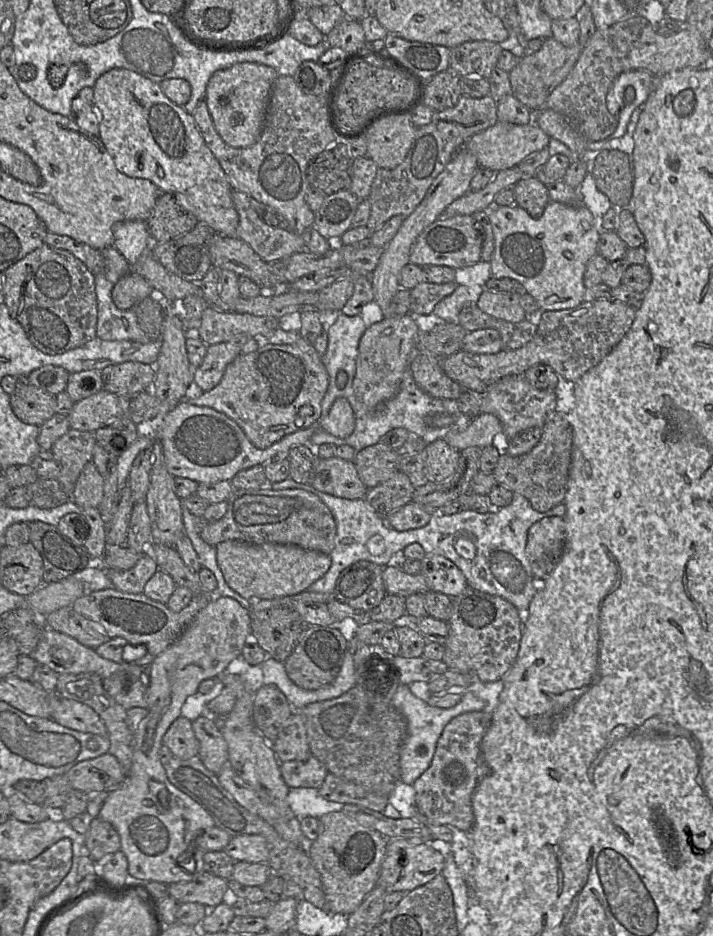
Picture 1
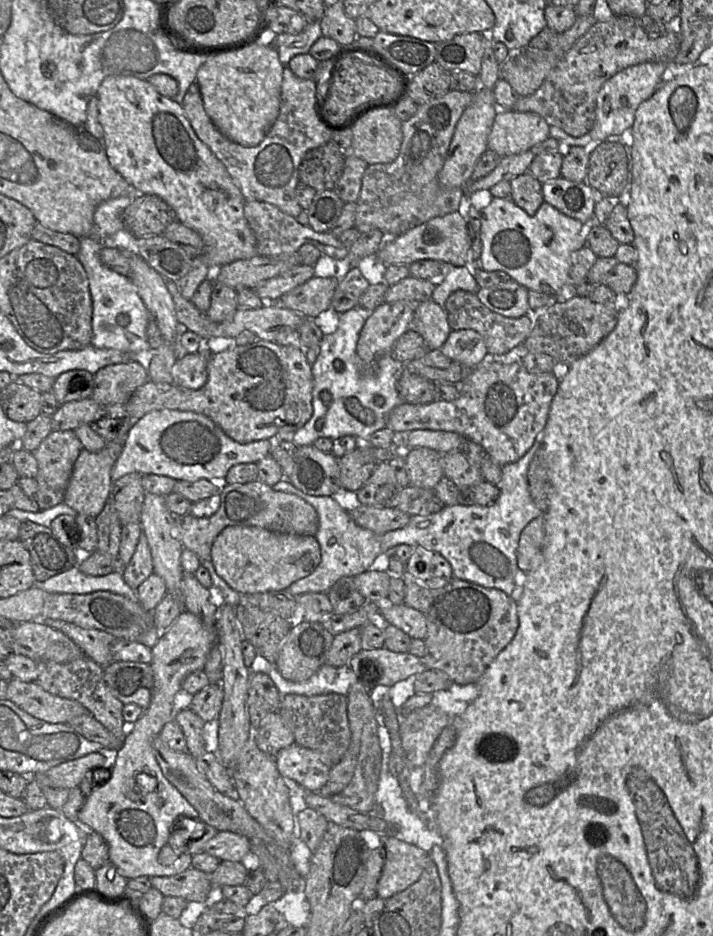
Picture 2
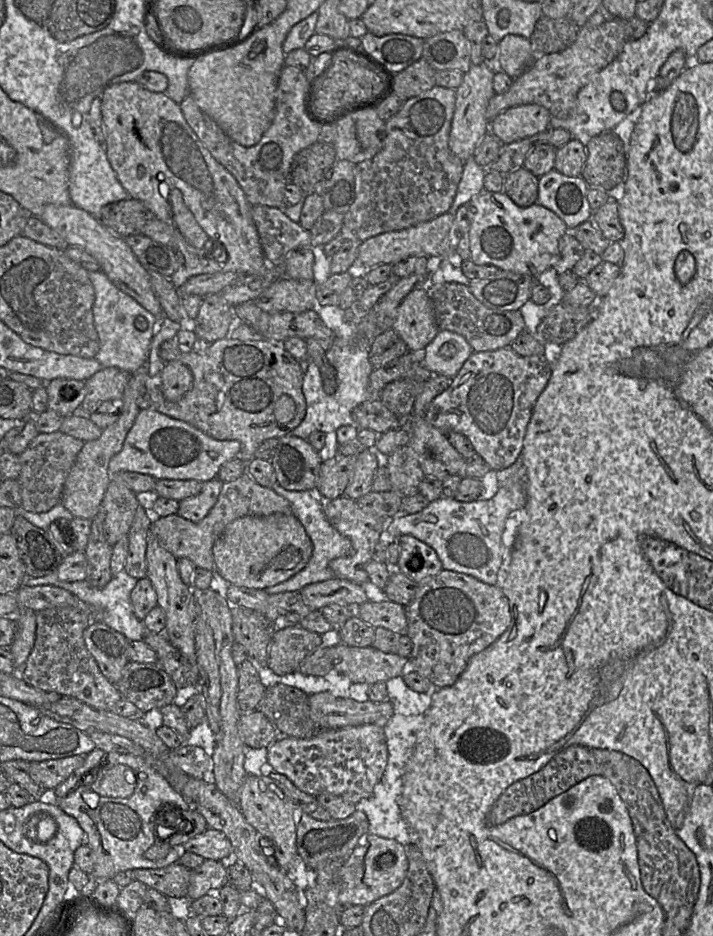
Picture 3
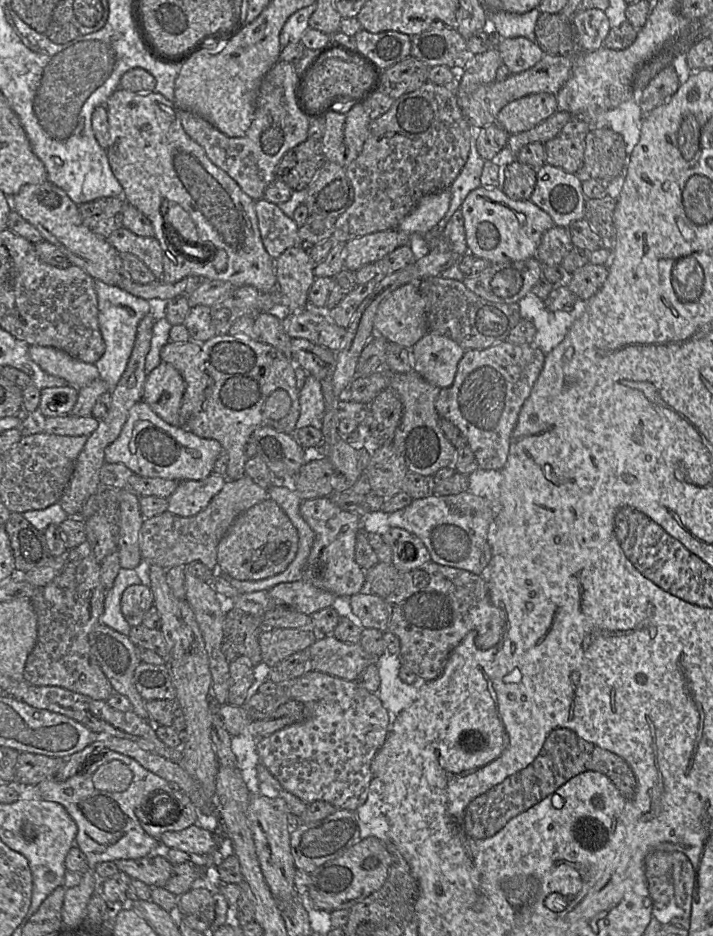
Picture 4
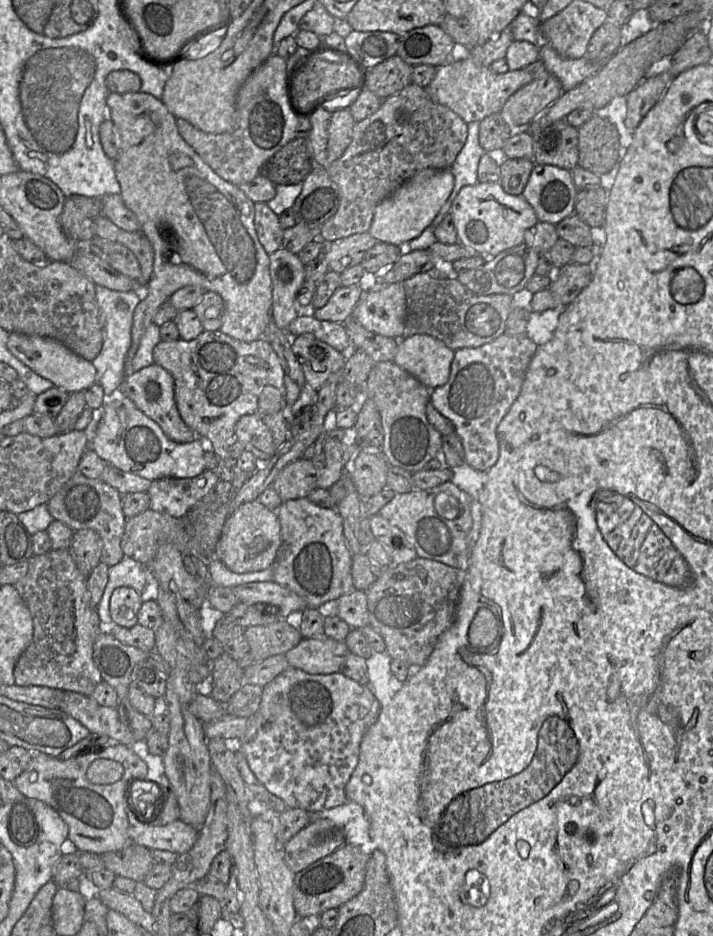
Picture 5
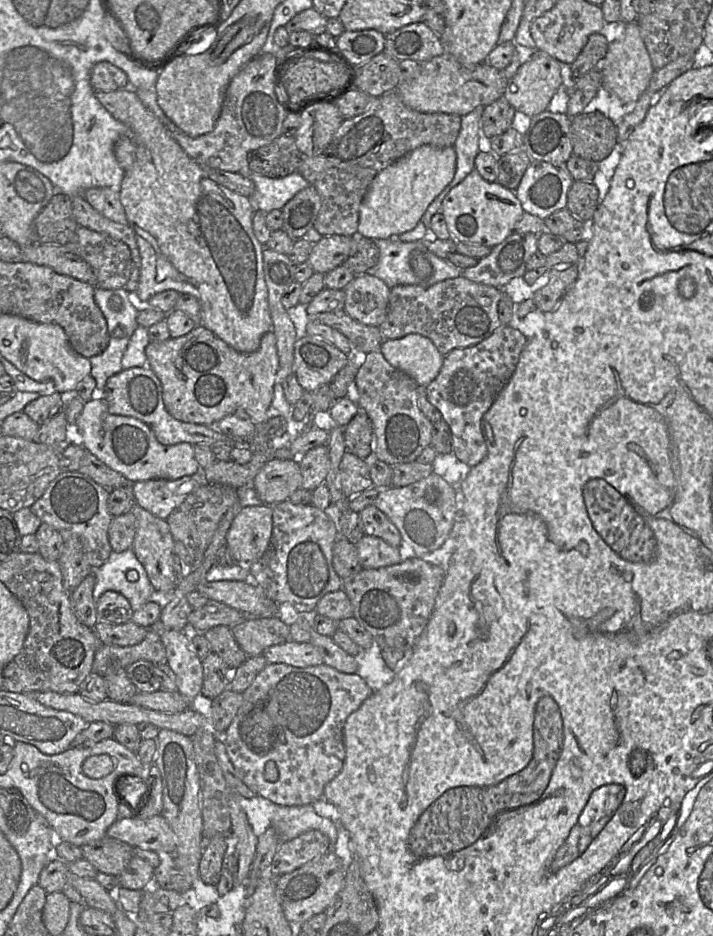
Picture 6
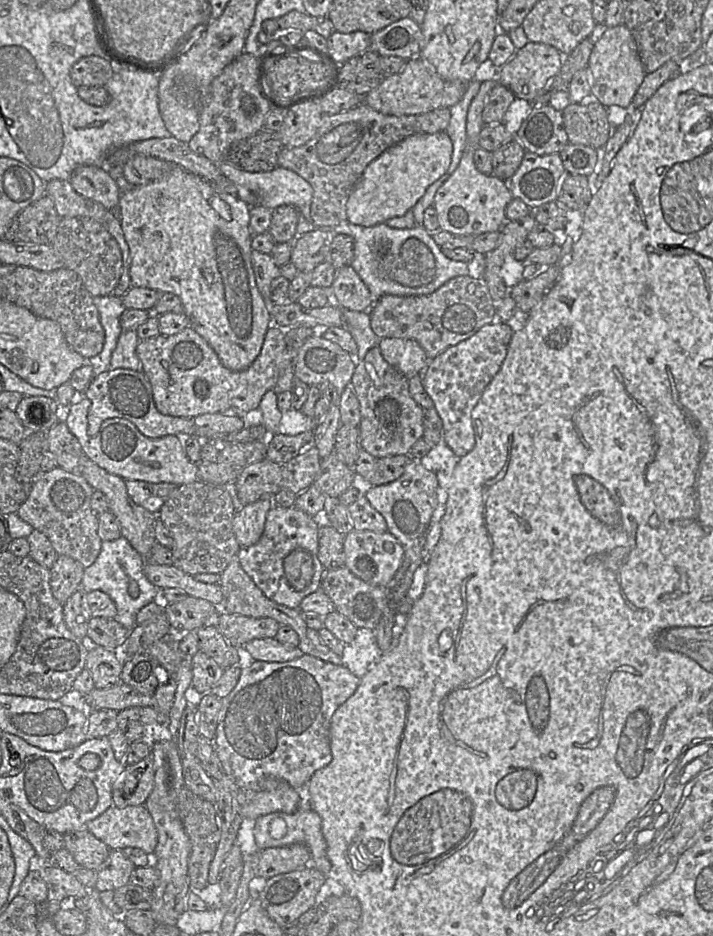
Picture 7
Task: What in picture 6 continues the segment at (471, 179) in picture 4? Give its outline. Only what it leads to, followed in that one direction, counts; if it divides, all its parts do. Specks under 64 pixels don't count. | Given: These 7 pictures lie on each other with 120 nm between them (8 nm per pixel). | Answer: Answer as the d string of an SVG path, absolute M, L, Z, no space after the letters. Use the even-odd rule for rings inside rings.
M483 106L476 107L470 113L461 116L461 127L457 139L453 145L456 152L456 171L451 182L431 202L421 221L428 229L434 214L440 212L442 201L450 190L460 183L474 168L475 158L481 151L481 127L480 119Z

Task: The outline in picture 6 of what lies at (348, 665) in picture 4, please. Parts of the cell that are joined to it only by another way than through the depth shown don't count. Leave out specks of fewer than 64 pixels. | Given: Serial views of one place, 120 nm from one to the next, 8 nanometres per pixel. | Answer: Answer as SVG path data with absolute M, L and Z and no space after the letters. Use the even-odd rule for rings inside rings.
M289 640L283 644L273 645L263 652L268 663L283 663L294 667L310 667L323 664L319 650L310 642Z

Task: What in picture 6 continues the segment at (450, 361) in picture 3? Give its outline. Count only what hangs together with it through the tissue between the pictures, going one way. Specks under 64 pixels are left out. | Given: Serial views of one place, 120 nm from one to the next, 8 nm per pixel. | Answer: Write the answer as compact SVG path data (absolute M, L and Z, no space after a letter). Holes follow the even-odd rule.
M421 334L384 340L380 352L393 367L423 387L438 376L444 359L433 342Z

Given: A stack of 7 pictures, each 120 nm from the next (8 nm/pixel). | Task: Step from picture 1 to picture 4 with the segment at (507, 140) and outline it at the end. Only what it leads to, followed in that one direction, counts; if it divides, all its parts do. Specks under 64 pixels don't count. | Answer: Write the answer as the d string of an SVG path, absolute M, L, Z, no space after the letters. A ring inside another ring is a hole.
M536 93L507 104L498 113L496 123L509 135L530 130L553 115L557 109L556 95Z

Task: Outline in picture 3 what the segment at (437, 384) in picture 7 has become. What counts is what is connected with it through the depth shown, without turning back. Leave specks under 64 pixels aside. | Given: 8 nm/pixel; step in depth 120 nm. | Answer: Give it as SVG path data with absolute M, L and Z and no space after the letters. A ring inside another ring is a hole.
M511 346L473 352L448 389L430 403L425 419L443 432L463 434L492 470L505 469L521 455L532 410L551 374L544 355L519 356Z

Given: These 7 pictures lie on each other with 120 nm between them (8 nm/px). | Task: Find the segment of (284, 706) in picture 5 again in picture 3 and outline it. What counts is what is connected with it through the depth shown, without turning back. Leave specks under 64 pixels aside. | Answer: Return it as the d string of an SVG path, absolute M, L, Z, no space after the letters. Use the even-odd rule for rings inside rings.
M375 724L324 729L310 739L279 735L267 747L267 760L301 791L312 796L330 793L357 805L368 798L380 781L388 762L384 728Z

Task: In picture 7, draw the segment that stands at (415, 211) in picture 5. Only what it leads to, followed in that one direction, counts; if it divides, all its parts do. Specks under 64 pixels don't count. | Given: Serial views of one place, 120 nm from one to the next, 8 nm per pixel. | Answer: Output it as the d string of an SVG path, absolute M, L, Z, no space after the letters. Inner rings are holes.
M444 132L414 134L386 149L367 165L346 203L347 221L370 227L412 210L427 188L449 168L452 142Z

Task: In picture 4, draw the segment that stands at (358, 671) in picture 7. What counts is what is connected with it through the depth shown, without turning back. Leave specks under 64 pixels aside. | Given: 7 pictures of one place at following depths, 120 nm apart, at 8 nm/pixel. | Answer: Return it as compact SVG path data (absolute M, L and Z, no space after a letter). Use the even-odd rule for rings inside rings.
M383 653L375 665L380 676L380 687L375 694L383 707L395 717L417 698L417 684L407 684L400 679L399 669L402 664L398 655Z

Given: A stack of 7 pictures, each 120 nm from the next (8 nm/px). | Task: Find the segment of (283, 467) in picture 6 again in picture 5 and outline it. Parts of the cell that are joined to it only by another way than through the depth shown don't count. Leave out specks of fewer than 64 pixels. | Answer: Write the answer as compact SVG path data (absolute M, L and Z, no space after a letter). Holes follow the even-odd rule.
M298 459L290 463L278 474L271 487L283 502L307 497L317 488L313 462Z

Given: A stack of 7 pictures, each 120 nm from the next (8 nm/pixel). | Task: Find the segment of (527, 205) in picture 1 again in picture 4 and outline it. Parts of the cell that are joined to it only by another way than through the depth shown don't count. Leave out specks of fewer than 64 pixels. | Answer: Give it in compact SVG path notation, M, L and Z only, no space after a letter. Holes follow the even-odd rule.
M518 160L502 168L501 189L513 200L529 200L536 185L537 169Z

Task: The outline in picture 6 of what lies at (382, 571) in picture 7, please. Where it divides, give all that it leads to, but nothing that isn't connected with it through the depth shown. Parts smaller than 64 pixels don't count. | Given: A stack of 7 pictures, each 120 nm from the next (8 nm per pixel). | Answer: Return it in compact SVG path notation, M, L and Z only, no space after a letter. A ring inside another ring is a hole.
M364 535L356 544L363 569L377 569L400 563L401 549L376 536Z

